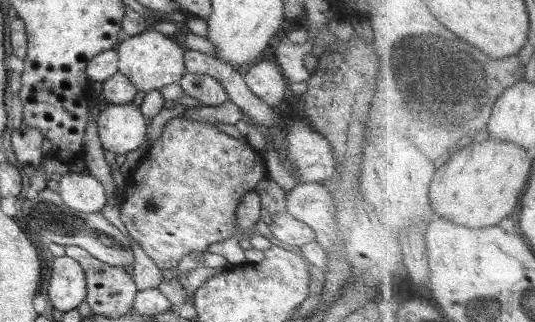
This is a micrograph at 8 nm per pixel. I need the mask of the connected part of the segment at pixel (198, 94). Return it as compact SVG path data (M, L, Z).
M186 72L178 82L187 95L199 99L203 106L215 107L229 100L223 84L213 76Z

